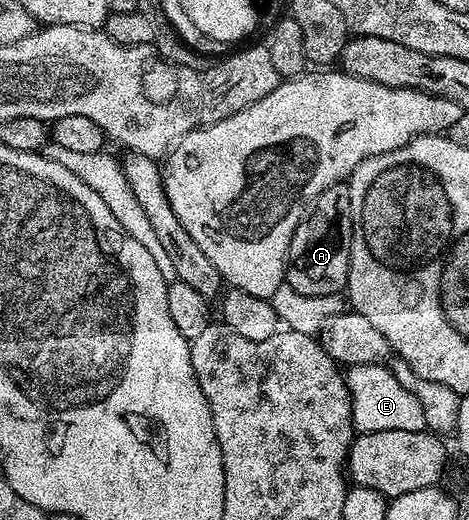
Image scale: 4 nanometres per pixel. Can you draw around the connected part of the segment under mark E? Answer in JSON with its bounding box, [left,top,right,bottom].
[344,364,427,433]

